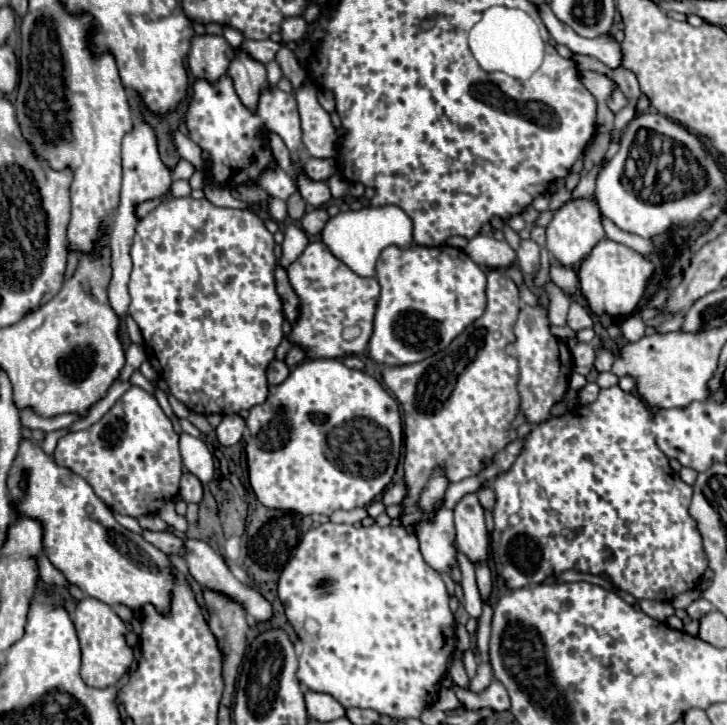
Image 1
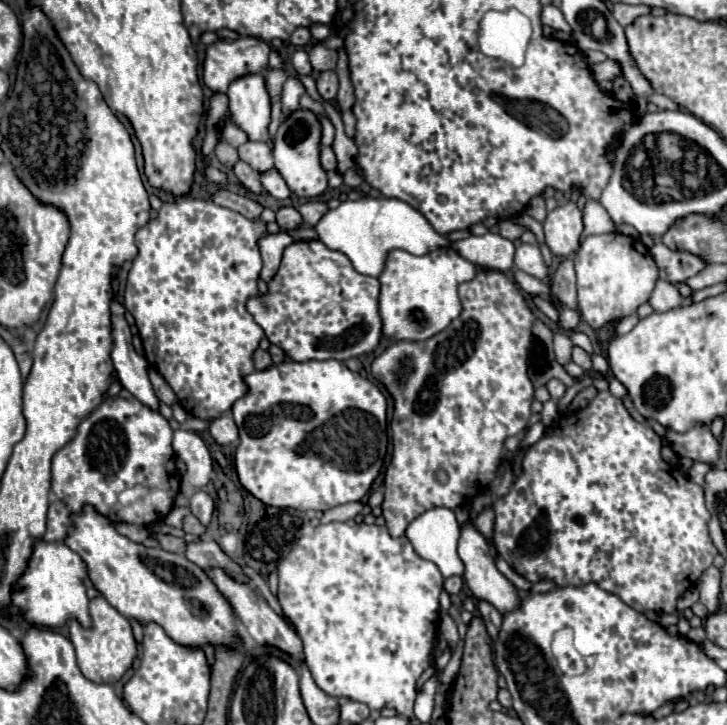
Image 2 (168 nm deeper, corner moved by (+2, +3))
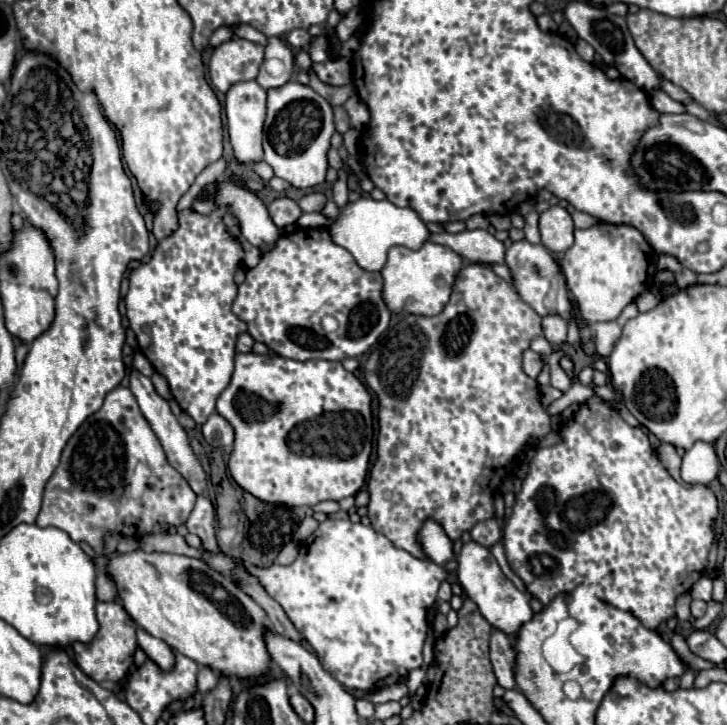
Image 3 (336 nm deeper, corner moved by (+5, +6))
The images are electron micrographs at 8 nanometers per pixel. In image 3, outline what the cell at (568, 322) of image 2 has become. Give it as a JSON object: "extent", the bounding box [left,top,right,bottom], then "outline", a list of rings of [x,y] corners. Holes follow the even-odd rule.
{"extent":[543,315,567,345],"outline":[[[561,315],[543,317],[543,335],[549,343],[561,345],[567,339],[567,321]]]}

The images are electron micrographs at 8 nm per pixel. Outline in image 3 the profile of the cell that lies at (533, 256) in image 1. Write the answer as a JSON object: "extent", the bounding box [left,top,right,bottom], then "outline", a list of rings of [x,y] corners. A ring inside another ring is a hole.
{"extent":[505,241,571,319],"outline":[[[515,241],[505,255],[505,263],[513,273],[515,279],[515,289],[521,295],[525,303],[529,303],[541,317],[549,313],[563,315],[569,319],[571,315],[571,301],[567,297],[567,287],[565,287],[565,275],[557,261],[551,257],[551,253],[543,245],[533,245],[529,241]]]}

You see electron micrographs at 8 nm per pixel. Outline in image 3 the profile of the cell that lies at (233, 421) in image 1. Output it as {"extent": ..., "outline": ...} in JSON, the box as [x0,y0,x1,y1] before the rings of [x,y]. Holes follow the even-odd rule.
{"extent":[203,413,233,447],"outline":[[[213,413],[203,425],[203,437],[213,447],[227,447],[233,443],[233,427],[219,413]]]}

